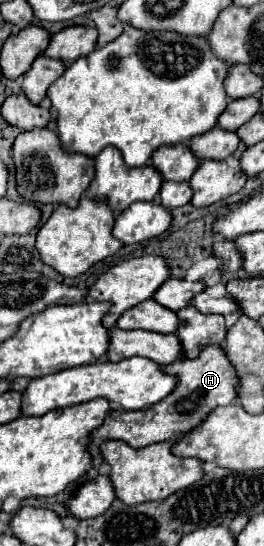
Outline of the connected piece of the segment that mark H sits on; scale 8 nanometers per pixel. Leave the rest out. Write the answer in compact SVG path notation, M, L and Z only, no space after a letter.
M208 346L204 348L196 358L192 360L176 360L164 368L166 374L176 376L178 384L176 388L158 404L138 410L138 412L120 412L110 410L104 424L96 430L92 430L92 440L122 440L132 448L144 448L154 442L172 440L180 434L190 432L196 428L214 408L228 406L236 396L236 370L232 368L230 360L224 356L224 350L220 346Z

